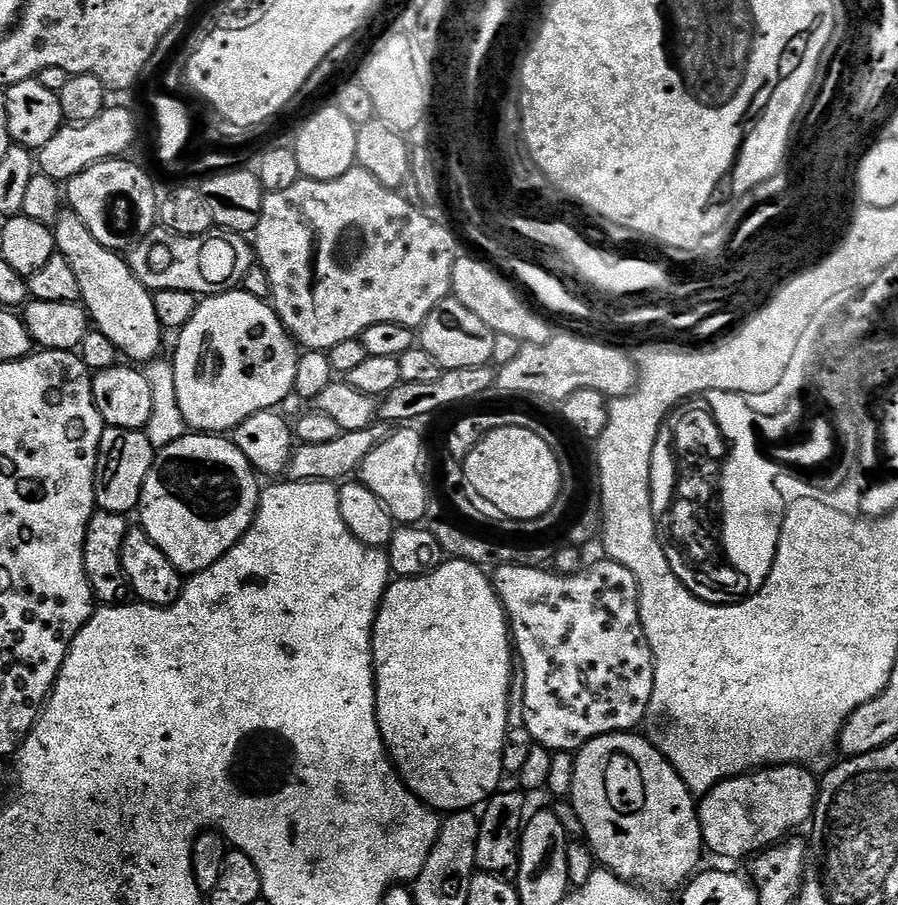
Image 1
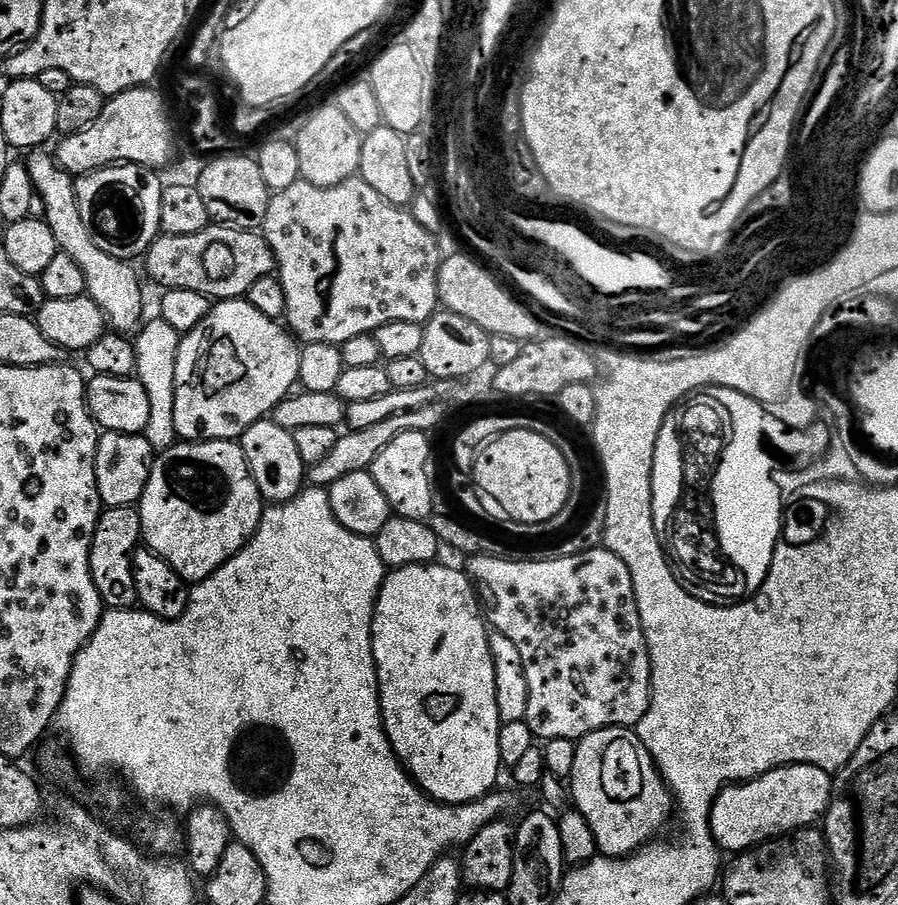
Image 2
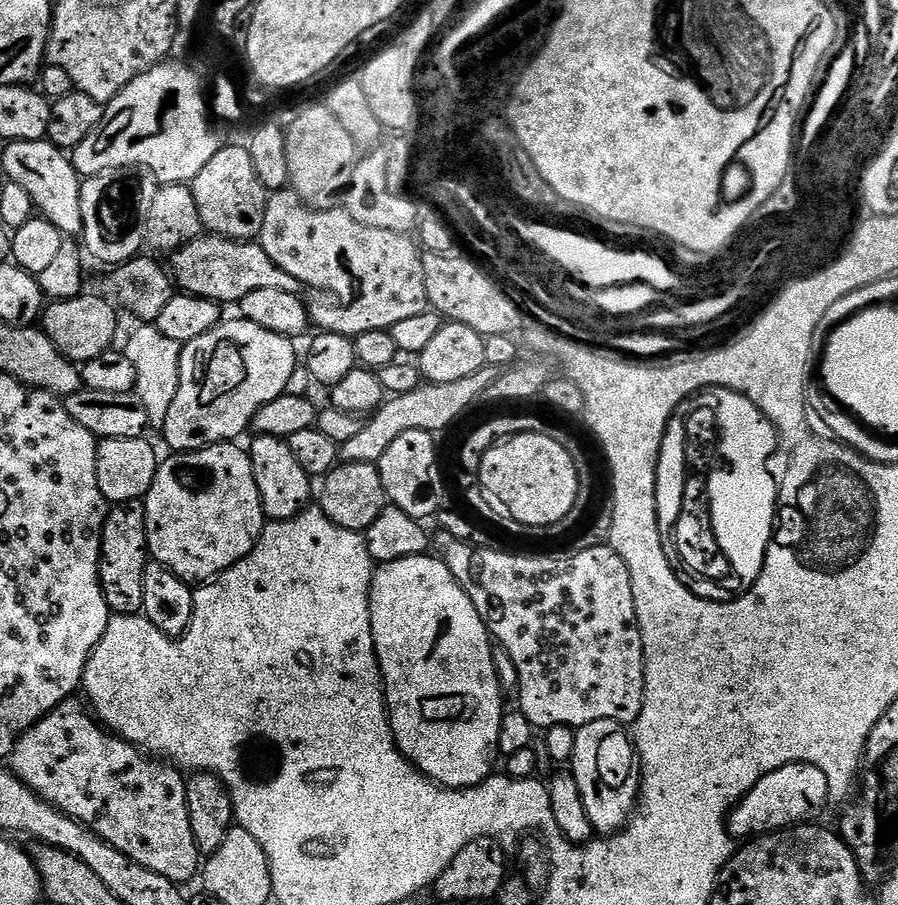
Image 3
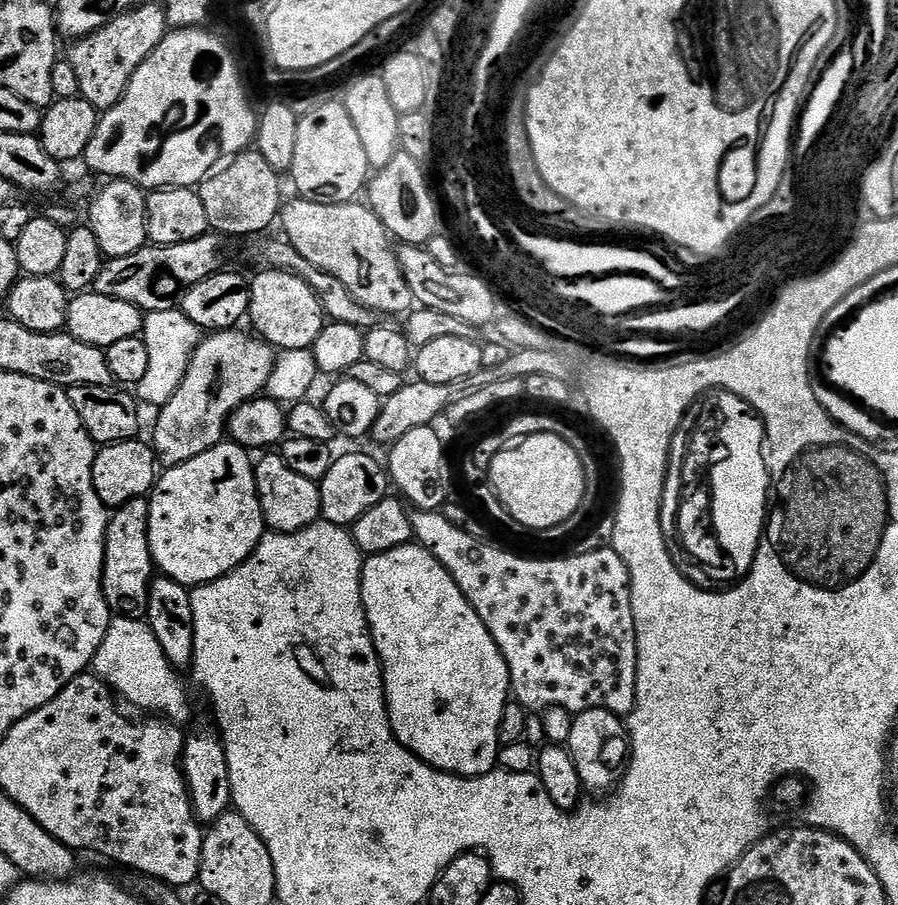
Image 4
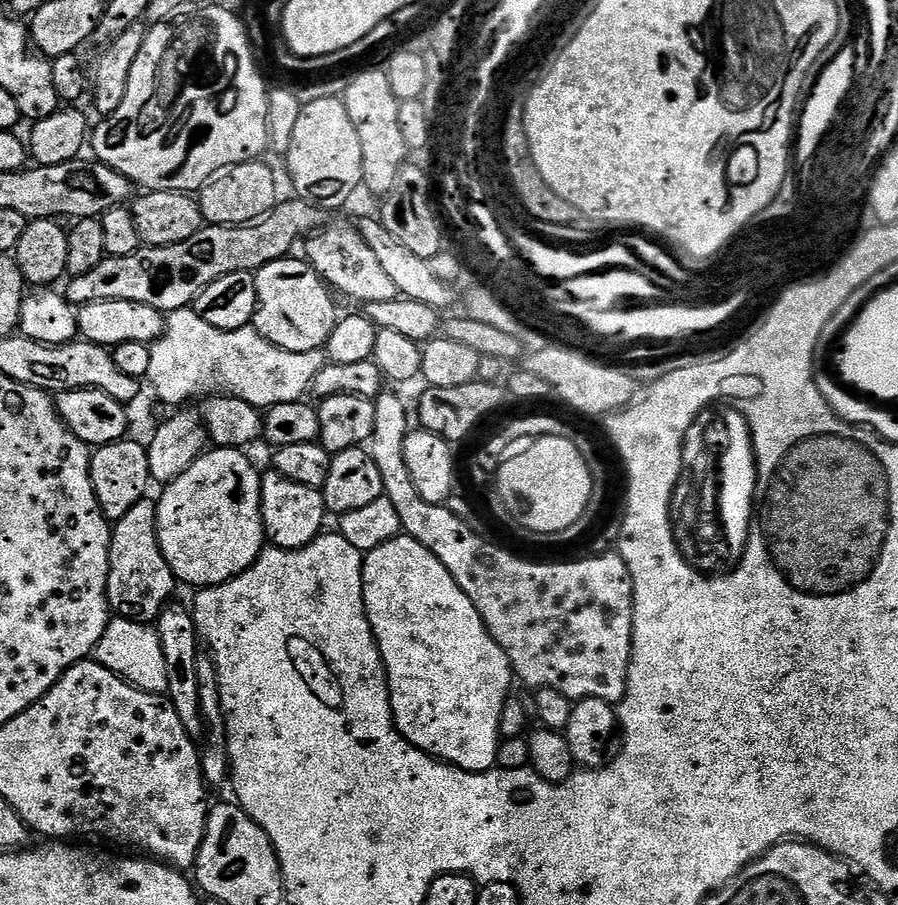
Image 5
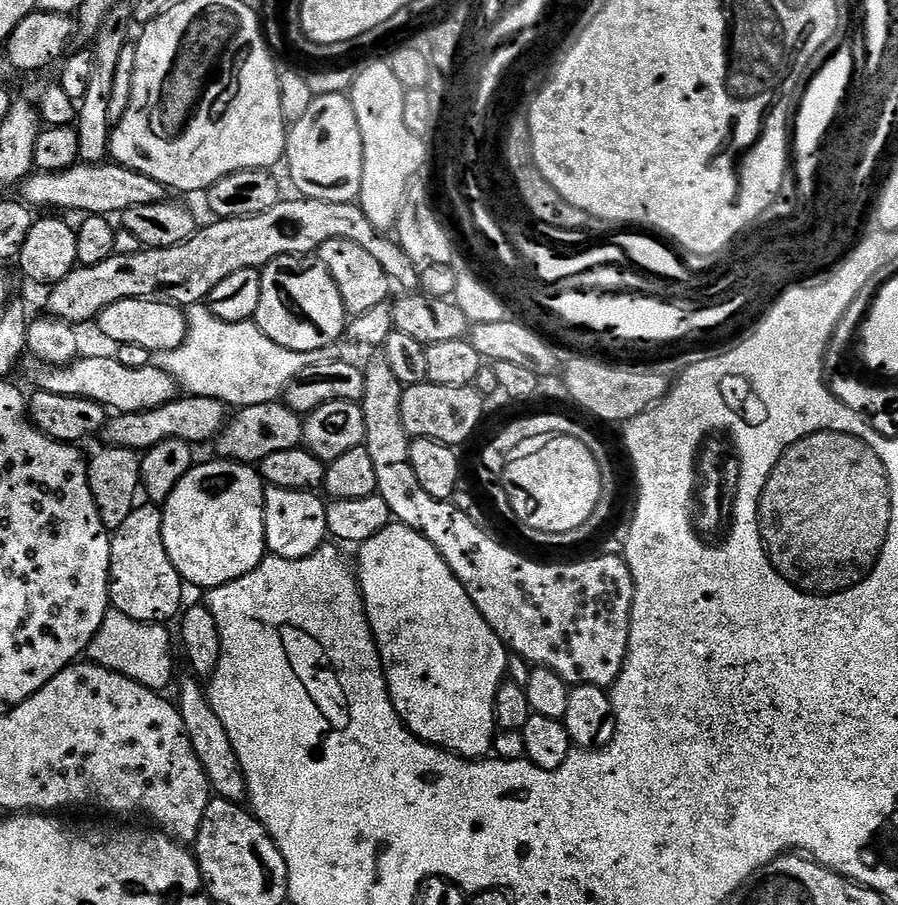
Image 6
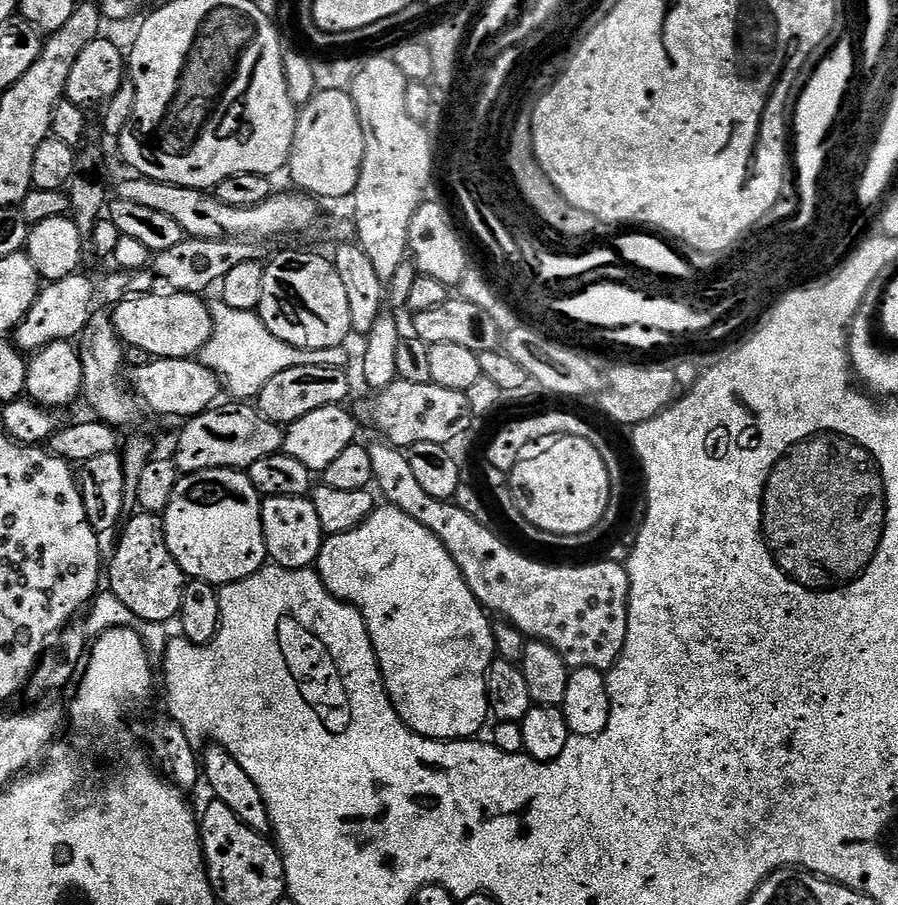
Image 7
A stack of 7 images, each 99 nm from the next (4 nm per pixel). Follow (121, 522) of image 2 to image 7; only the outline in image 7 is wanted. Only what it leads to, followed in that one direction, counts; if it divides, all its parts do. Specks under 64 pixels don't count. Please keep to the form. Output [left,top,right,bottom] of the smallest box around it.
[106,510,186,625]

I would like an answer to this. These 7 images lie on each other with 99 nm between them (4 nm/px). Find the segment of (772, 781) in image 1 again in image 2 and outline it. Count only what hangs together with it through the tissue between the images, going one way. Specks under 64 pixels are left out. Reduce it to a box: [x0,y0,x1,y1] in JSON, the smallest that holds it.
[710,764,832,854]

